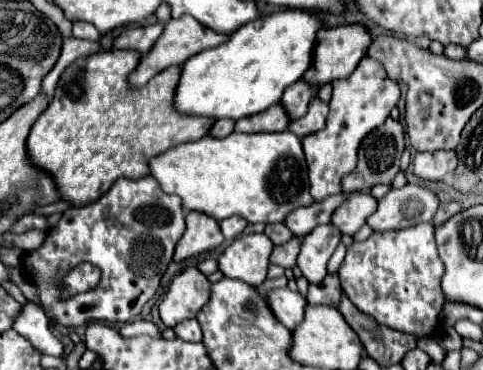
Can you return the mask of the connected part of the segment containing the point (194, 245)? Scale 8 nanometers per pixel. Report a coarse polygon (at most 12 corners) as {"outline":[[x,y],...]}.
{"outline":[[185,217],[173,261],[217,249],[223,233],[213,217]]}

